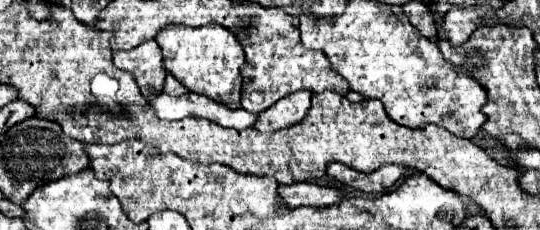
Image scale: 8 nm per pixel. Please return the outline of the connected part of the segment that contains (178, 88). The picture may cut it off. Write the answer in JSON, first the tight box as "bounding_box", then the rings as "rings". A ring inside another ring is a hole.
{"bounding_box":[164,74,188,96],"rings":[[[168,74],[166,76],[166,84],[164,84],[164,92],[170,94],[170,96],[182,96],[182,94],[188,92],[188,88],[182,82],[178,82],[174,76]]]}

